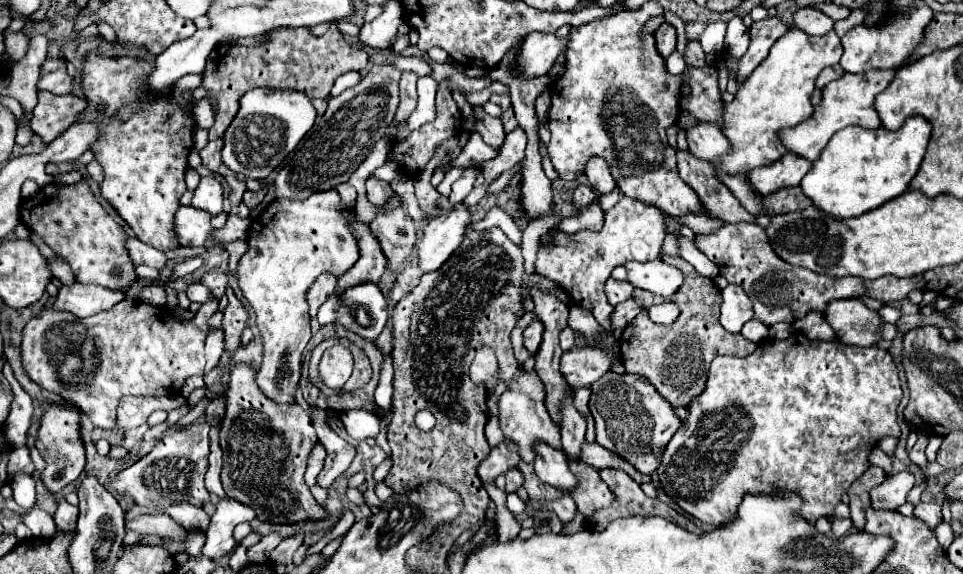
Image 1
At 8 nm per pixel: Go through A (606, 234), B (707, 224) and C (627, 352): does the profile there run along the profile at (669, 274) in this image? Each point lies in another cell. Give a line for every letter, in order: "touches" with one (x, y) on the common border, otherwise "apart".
A: touches (641, 261)
B: apart
C: touches (675, 292)

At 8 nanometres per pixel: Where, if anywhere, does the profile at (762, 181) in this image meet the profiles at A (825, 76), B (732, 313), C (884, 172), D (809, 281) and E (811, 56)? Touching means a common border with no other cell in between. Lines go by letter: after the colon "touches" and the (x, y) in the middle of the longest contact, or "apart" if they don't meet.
A: apart
B: apart
C: touches (805, 174)
D: apart
E: touches (769, 164)

